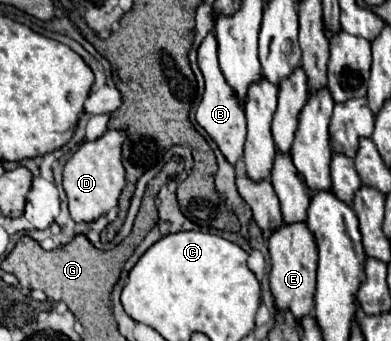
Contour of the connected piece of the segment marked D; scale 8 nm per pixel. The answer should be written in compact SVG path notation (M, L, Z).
M108 130L102 138L94 142L84 142L78 152L64 166L64 190L68 196L70 216L76 222L94 222L104 216L110 208L118 206L118 198L122 188L126 186L124 180L124 166L122 166L122 142L126 134L122 130Z

